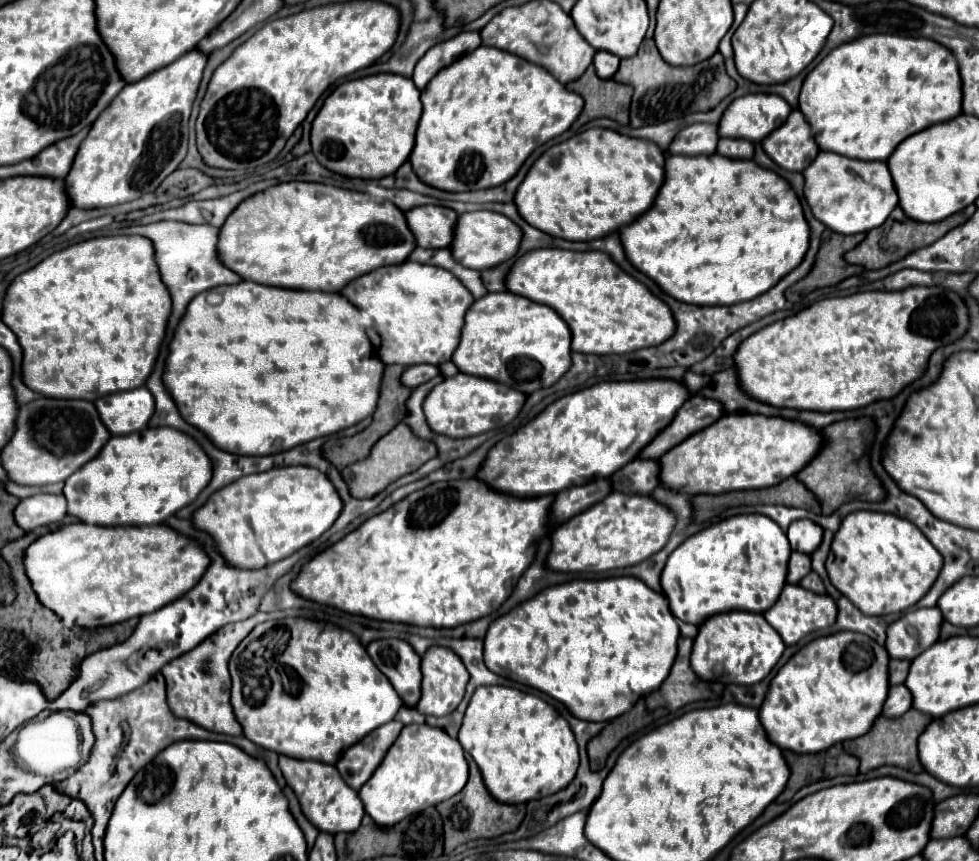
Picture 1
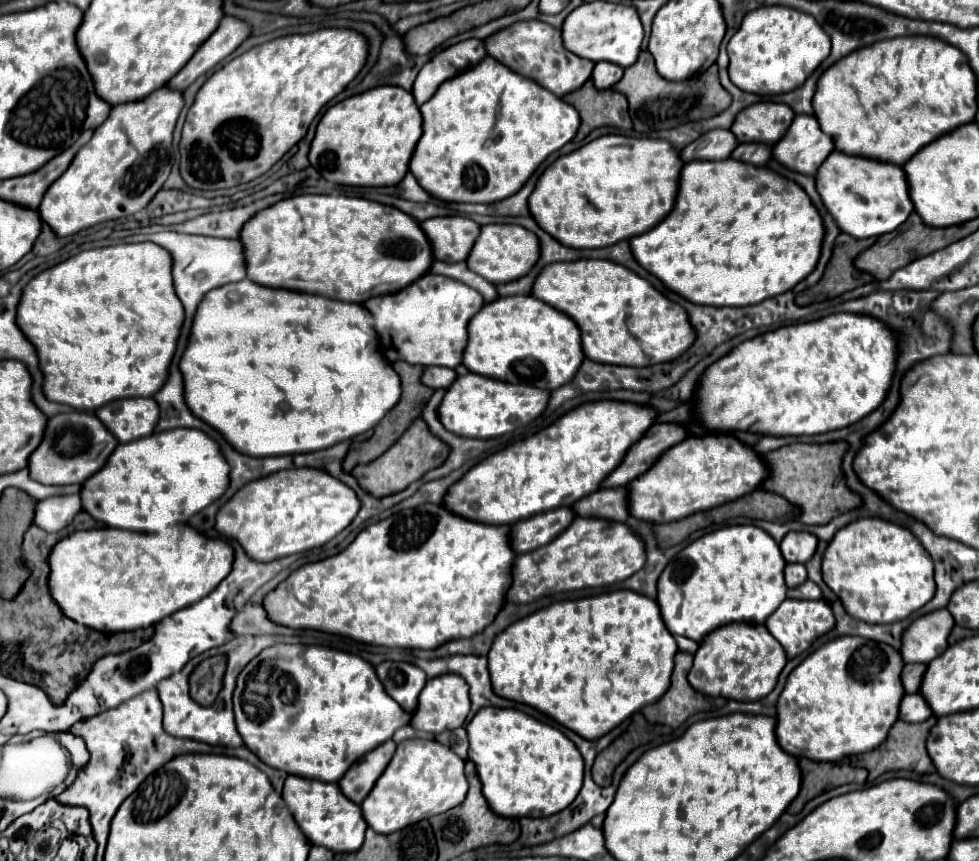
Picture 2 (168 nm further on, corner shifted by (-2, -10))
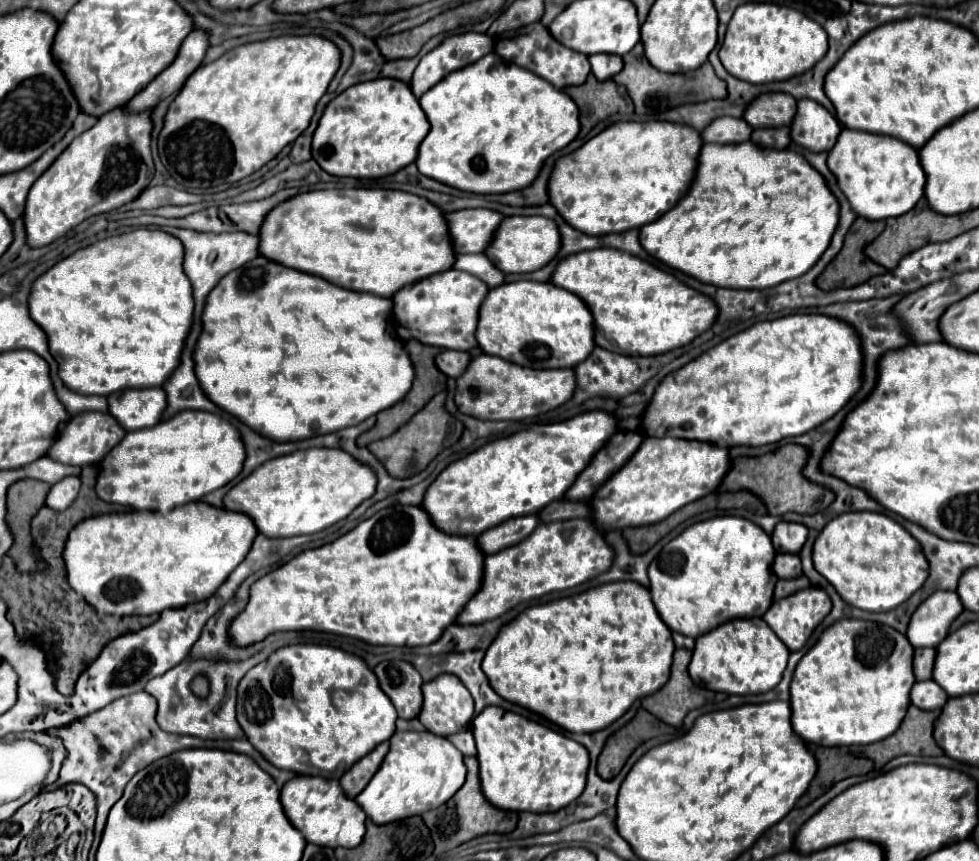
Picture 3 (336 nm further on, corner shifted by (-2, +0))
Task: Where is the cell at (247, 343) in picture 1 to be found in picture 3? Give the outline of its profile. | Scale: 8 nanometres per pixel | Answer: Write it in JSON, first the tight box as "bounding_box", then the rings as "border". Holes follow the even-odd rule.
{"bounding_box":[193,256,413,442],"border":[[[257,256],[255,260],[247,262],[245,266],[229,272],[207,296],[205,308],[203,308],[203,332],[195,344],[193,360],[195,360],[195,376],[205,392],[205,396],[223,408],[227,414],[235,416],[243,424],[247,424],[253,432],[275,440],[275,442],[295,442],[295,440],[305,440],[313,436],[323,436],[331,434],[349,426],[357,426],[359,422],[367,420],[369,416],[375,416],[377,412],[397,404],[411,388],[413,382],[413,366],[411,360],[407,360],[407,352],[403,350],[403,344],[387,334],[389,328],[389,316],[391,316],[391,300],[389,298],[379,298],[375,294],[367,292],[353,292],[353,290],[343,290],[319,276],[311,276],[305,272],[297,272],[291,268],[285,268],[281,264],[275,264],[263,256]]]}

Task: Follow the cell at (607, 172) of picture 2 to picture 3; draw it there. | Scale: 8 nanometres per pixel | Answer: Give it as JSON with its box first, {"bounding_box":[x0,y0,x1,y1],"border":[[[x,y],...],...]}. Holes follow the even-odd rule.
{"bounding_box":[547,122,701,236],"border":[[[617,122],[555,162],[547,184],[549,202],[567,224],[589,236],[641,228],[685,196],[701,144],[699,132],[681,124]]]}

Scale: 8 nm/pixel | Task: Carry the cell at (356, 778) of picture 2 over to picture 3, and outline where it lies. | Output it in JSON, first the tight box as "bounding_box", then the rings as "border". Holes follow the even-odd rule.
{"bounding_box":[341,742,389,798],"border":[[[381,742],[377,748],[373,748],[367,756],[363,756],[359,762],[355,762],[343,776],[341,776],[341,788],[347,792],[347,796],[355,798],[375,776],[379,770],[385,754],[389,752],[389,742]]]}

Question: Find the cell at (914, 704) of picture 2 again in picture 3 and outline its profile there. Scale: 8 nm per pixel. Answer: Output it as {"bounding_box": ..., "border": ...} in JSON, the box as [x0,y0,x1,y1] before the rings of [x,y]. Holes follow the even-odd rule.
{"bounding_box":[911,680,947,710],"border":[[[933,680],[915,682],[911,688],[911,704],[921,710],[935,710],[947,702],[947,694]]]}

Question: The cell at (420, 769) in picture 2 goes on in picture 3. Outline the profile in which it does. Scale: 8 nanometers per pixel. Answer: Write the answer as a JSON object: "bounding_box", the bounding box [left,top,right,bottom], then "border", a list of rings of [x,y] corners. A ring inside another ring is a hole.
{"bounding_box":[355,732,467,824],"border":[[[395,732],[391,736],[391,748],[381,768],[371,778],[367,788],[355,798],[357,804],[375,824],[389,824],[427,810],[435,810],[445,804],[463,784],[467,768],[463,754],[443,736],[433,732]]]}

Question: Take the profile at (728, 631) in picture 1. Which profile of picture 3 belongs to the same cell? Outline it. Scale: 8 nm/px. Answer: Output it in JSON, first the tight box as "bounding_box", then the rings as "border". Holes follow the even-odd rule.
{"bounding_box":[689,618,789,694],"border":[[[735,618],[697,638],[689,674],[697,684],[727,694],[763,694],[773,690],[787,666],[789,648],[767,628],[767,622],[755,618]]]}

